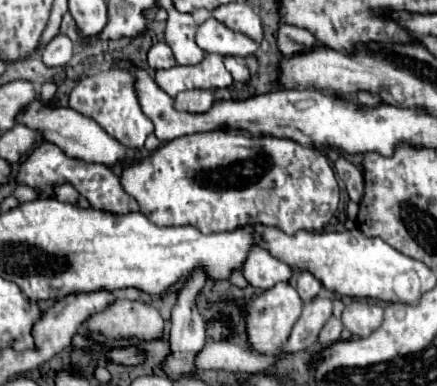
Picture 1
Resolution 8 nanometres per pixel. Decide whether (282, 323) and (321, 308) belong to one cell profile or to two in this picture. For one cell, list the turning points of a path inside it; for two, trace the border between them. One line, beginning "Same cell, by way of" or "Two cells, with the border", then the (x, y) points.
Two cells, with the border (283, 355), (282, 349), (288, 342), (292, 327), (302, 314), (305, 304)

